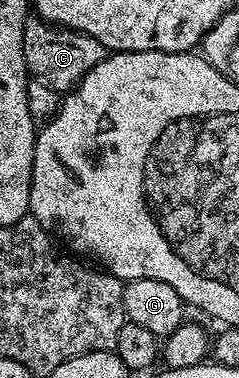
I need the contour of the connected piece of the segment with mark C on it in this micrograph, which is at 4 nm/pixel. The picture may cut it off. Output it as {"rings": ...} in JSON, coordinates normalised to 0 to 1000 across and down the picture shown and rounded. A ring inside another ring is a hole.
{"rings":[[[126,45],[109,53],[100,87],[100,161],[109,185],[138,206],[184,214],[247,246],[289,246],[326,228],[326,217],[418,161],[448,151],[448,130],[364,93],[326,82],[280,82],[238,66],[201,66],[180,50]]]}

